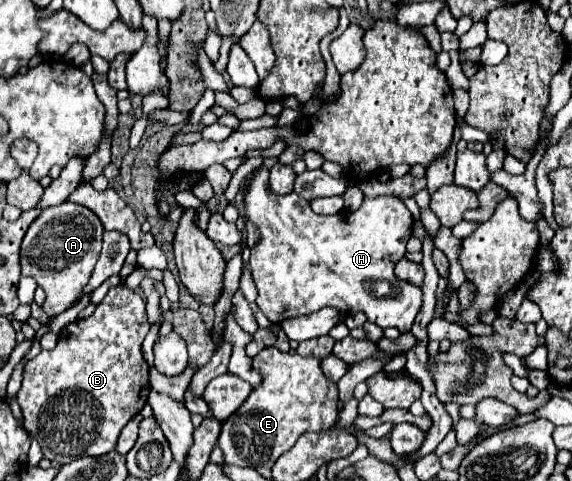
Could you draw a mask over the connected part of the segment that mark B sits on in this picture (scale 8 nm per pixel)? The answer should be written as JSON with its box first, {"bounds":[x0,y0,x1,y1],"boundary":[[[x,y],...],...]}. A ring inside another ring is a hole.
{"bounds":[17,281,149,465],"boundary":[[[121,281],[117,287],[107,291],[91,317],[77,319],[61,329],[57,347],[53,351],[41,351],[35,359],[25,363],[17,401],[23,411],[25,429],[37,439],[43,455],[49,461],[65,465],[81,455],[99,457],[115,449],[121,427],[125,427],[125,423],[147,403],[149,365],[141,353],[147,333],[149,319],[145,313],[145,301],[139,297],[139,293],[127,289],[125,281]]]}

